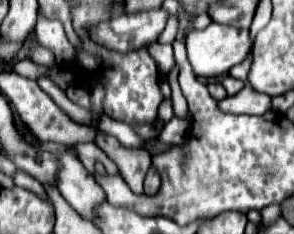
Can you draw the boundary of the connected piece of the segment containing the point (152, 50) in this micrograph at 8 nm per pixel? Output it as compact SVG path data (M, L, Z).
M151 43L147 45L149 49L149 55L157 61L157 67L159 71L163 71L163 75L169 73L169 67L173 67L175 59L173 59L173 47L171 45L161 45L161 43Z

